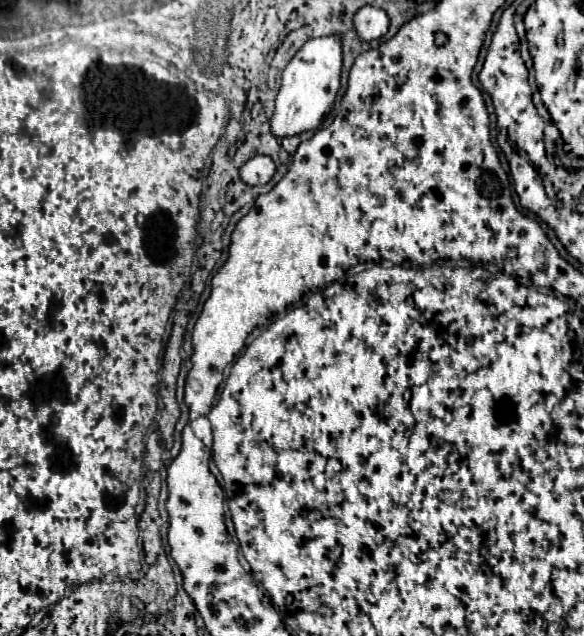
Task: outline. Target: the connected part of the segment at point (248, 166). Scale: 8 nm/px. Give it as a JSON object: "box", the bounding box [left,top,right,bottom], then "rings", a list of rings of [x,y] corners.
{"box":[241,155,275,185],"rings":[[[255,155],[253,159],[249,159],[241,169],[241,179],[247,183],[247,185],[265,185],[271,181],[273,173],[275,173],[275,163],[271,157],[267,155]]]}

